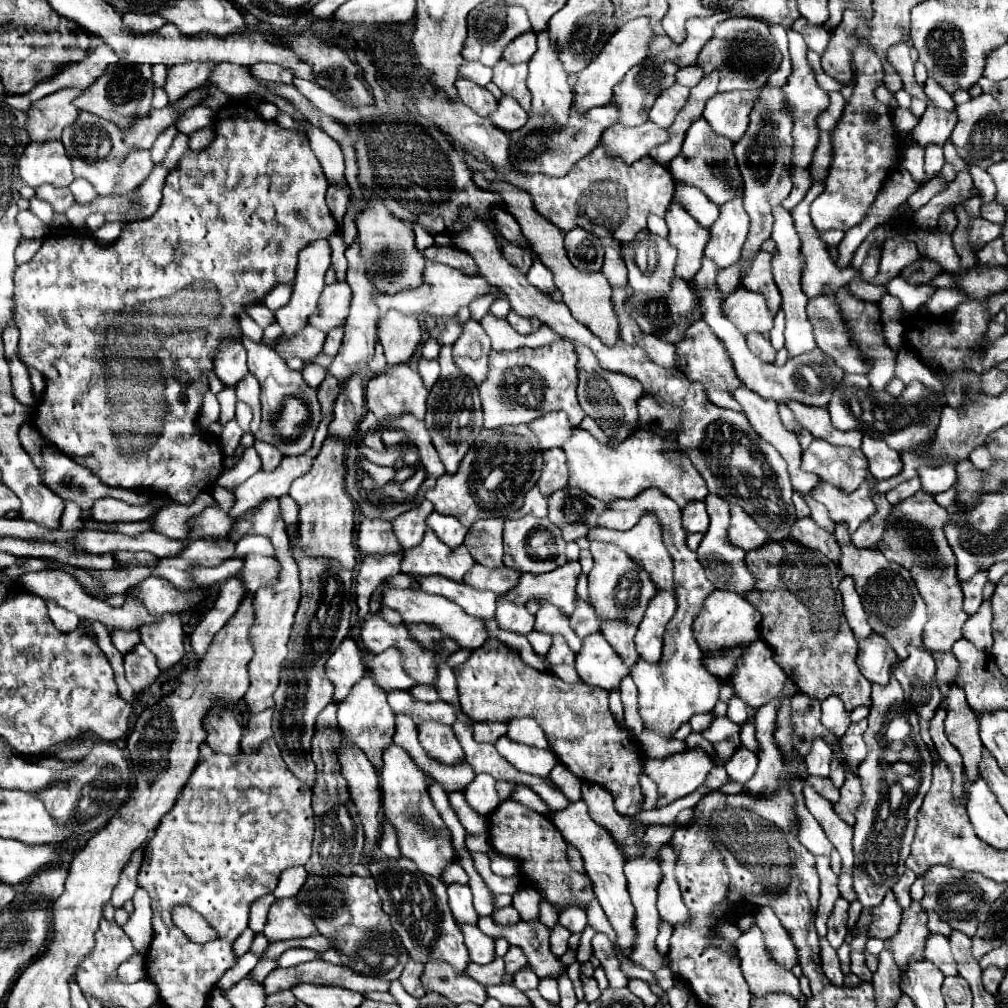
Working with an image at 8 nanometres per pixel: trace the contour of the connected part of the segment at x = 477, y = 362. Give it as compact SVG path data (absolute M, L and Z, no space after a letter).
M467 320L463 324L463 334L453 344L453 362L469 376L475 384L481 384L487 378L487 356L491 352L489 338L481 324Z

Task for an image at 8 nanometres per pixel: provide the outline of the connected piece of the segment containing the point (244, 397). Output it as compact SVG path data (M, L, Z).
M247 374L237 386L235 386L235 392L237 392L237 400L245 402L251 406L253 410L253 420L251 422L251 431L258 431L261 424L261 404L260 404L260 392L261 387L259 382Z

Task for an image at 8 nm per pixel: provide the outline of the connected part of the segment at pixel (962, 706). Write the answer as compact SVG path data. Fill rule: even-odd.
M951 686L951 694L943 698L947 718L945 718L945 734L949 742L959 750L963 756L963 768L971 782L979 778L979 760L983 756L981 738L977 734L977 714L965 700L965 694L959 686Z

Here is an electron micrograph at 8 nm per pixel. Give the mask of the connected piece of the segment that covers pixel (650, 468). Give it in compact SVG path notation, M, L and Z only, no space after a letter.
M575 428L571 438L563 444L569 468L569 486L608 504L619 498L633 498L653 484L665 496L685 508L685 504L691 500L703 500L707 496L707 486L689 458L683 462L673 462L665 456L665 452L673 452L675 446L677 444L673 440L665 440L651 430L637 430L625 442L611 448L597 442L589 432Z

